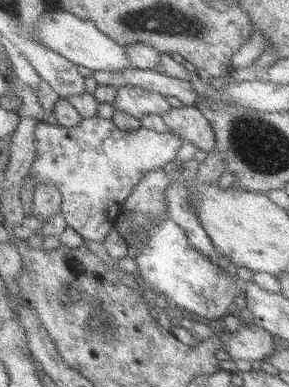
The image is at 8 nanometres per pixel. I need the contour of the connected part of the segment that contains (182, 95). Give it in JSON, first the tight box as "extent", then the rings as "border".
{"extent":[91,68,198,106],"border":[[[125,68],[120,72],[92,71],[91,78],[96,85],[108,85],[117,89],[122,85],[131,85],[158,93],[164,98],[175,97],[185,106],[198,104],[198,97],[193,86],[185,80],[165,76],[153,70]]]}

